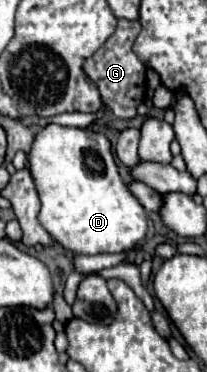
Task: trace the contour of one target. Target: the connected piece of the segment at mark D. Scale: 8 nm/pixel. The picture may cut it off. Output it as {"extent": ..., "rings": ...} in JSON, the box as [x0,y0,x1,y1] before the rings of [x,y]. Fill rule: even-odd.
{"extent":[29,124,147,254],"rings":[[[59,124],[43,126],[29,152],[29,172],[41,198],[39,222],[73,254],[129,252],[147,232],[147,214],[123,182],[103,132]]]}

